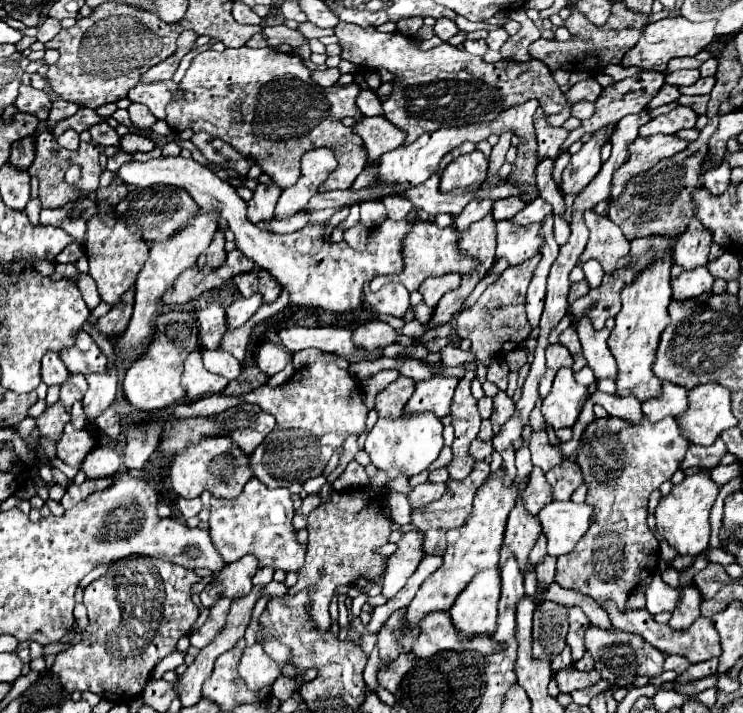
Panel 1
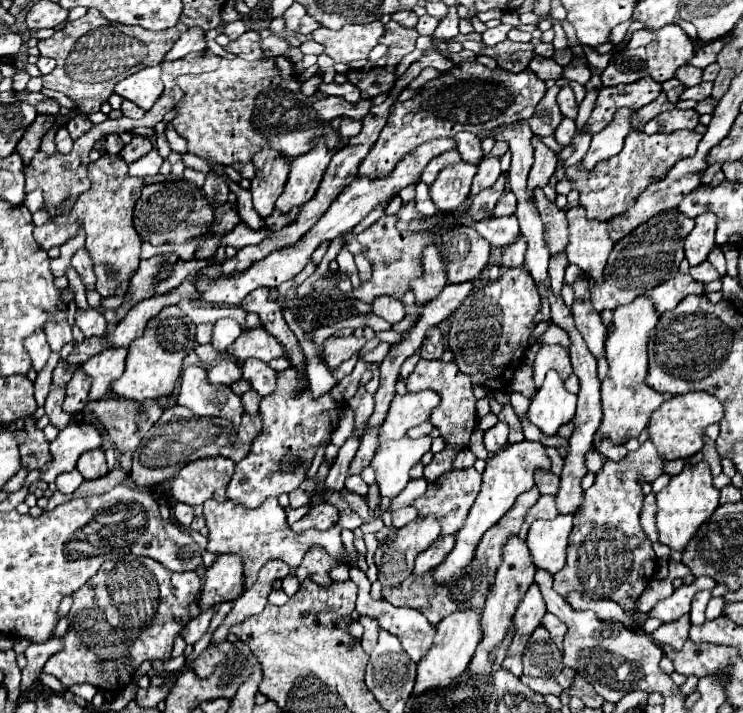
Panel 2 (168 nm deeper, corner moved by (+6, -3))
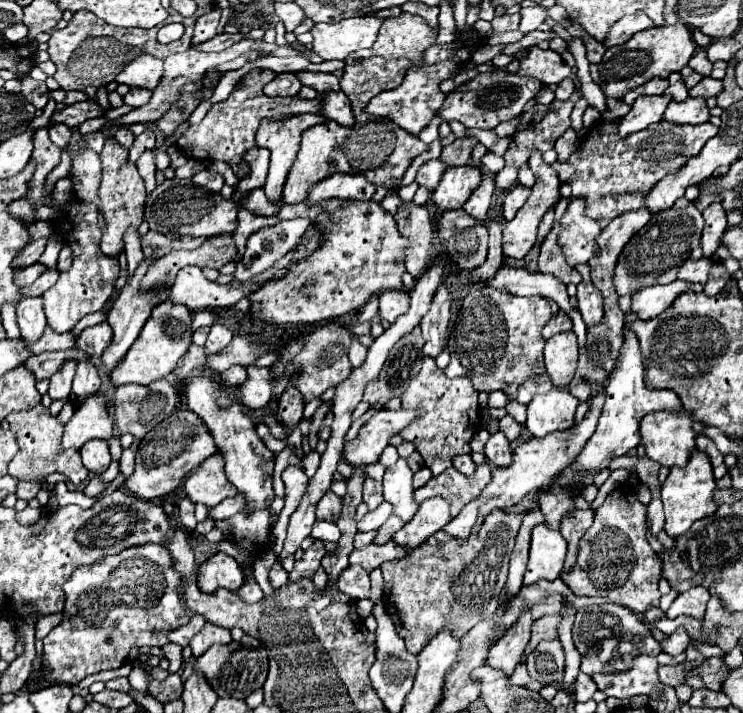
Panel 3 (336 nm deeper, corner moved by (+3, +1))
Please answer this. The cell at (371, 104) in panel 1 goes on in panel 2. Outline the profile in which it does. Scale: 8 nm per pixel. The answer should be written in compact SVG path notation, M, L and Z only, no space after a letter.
M322 82L322 84L318 86L318 90L320 90L322 94L328 94L328 96L340 96L340 98L352 102L352 104L356 104L356 102L362 100L362 98L360 98L360 90L358 90L354 84L350 84L350 82L344 82L344 84L336 84L336 82L326 84L326 82Z

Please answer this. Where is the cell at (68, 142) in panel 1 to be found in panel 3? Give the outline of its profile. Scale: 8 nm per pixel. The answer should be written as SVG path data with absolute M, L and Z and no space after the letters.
M57 124L57 126L53 126L53 128L49 130L49 136L51 136L53 144L57 144L61 150L65 150L73 134L71 134L71 130L69 130L65 124Z

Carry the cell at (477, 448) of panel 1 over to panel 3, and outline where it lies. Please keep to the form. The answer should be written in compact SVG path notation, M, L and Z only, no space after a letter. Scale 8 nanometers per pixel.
M465 454L465 456L455 456L455 458L453 458L453 466L455 466L459 472L463 472L463 474L473 474L473 470L475 470L475 464L473 464L473 460L471 460L469 454Z

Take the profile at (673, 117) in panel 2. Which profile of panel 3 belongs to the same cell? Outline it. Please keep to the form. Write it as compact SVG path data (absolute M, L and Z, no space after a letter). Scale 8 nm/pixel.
M687 98L685 102L669 102L663 120L675 124L703 124L709 120L709 108L703 98Z

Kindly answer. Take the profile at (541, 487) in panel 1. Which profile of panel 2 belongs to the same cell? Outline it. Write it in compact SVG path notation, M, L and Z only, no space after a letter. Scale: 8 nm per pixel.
M536 486L524 494L520 494L512 506L512 510L508 514L504 514L504 518L500 518L500 522L496 522L496 526L492 526L480 540L478 548L476 548L476 554L474 554L474 560L470 562L470 566L466 566L464 570L456 572L446 584L436 584L436 580L432 578L434 576L434 570L422 574L422 576L408 576L404 582L396 584L396 586L384 586L384 600L388 600L390 604L394 606L408 606L408 608L416 608L420 610L428 622L432 626L436 626L442 618L446 618L448 614L456 612L456 610L474 610L478 614L482 614L484 610L484 602L486 602L486 596L494 584L494 576L496 576L496 570L498 566L502 564L502 548L504 548L504 542L508 542L508 538L516 536L522 522L524 522L524 514L536 504L536 498L538 498L538 490Z

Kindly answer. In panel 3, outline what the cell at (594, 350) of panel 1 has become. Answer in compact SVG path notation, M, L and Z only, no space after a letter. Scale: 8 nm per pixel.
M579 264L575 266L577 272L583 276L581 284L577 286L577 302L579 302L579 312L583 316L583 322L587 326L595 326L603 320L603 296L601 292L593 286L589 278L589 266Z

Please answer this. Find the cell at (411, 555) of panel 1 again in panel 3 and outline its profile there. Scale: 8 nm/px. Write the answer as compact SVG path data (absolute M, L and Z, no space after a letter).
M429 498L425 500L419 510L415 512L415 518L407 522L395 536L393 542L411 554L417 546L421 546L429 536L439 532L447 522L451 520L449 514L449 502L443 498Z

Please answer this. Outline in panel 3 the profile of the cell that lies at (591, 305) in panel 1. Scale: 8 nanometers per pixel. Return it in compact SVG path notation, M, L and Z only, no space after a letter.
M679 198L675 206L661 210L659 214L653 214L651 222L647 222L647 226L643 226L643 230L639 230L639 234L635 234L619 254L613 274L615 292L619 296L633 296L641 288L677 280L679 266L685 260L689 260L689 254L693 250L693 238L695 248L699 246L701 230L703 230L703 216L695 208L695 204L689 202L687 198Z

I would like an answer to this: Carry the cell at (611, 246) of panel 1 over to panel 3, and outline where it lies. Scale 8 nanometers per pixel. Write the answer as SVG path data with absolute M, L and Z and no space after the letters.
M571 198L567 212L563 214L563 232L559 234L559 244L563 254L571 266L581 262L589 262L599 250L597 236L601 234L601 226L585 216L585 202L583 198Z

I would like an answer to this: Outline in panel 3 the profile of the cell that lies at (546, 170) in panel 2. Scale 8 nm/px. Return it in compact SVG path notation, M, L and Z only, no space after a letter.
M535 150L533 154L531 154L531 158L529 158L529 168L533 170L533 174L535 174L535 186L531 188L531 194L529 194L529 198L527 198L527 202L521 206L521 210L517 212L517 216L511 220L511 222L507 222L505 226L503 226L503 252L505 252L505 256L511 256L511 258L523 258L529 250L531 250L531 246L535 244L535 236L537 236L537 226L539 226L539 220L543 218L543 214L553 206L553 204L557 204L559 202L559 176L557 176L557 172L553 170L553 166L551 164L547 164L543 158L541 158L541 152L539 150Z

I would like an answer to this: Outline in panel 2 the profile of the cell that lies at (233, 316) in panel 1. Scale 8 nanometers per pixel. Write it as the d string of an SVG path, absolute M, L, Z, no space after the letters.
M222 318L214 324L214 330L212 330L212 346L218 350L218 352L224 352L238 336L242 334L240 330L240 324L232 318Z

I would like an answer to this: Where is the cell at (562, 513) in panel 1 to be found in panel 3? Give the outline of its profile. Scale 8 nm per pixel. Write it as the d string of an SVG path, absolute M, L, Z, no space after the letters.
M543 522L537 524L533 528L525 584L533 584L543 578L545 580L559 578L565 554L567 554L567 540L559 534L559 530L553 530Z

